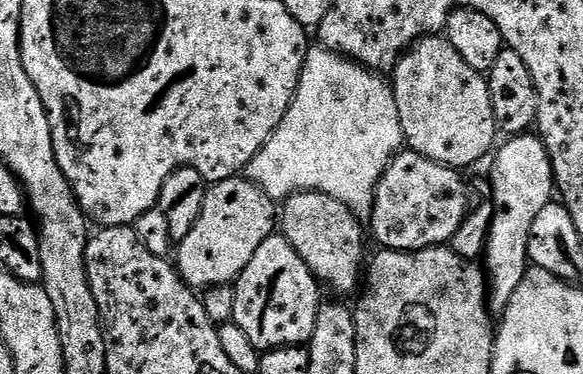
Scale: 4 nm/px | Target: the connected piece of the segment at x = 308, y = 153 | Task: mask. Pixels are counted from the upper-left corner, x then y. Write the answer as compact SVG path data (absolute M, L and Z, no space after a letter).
M321 46L307 47L304 70L300 74L300 82L296 86L292 106L288 106L288 114L284 114L284 118L280 118L280 126L276 126L276 130L272 130L268 142L264 142L264 146L258 151L256 158L252 158L252 162L248 162L244 173L246 179L251 180L256 186L260 186L260 190L264 190L264 194L268 194L268 198L275 202L283 202L297 192L319 192L320 194L328 195L329 198L334 198L338 202L342 202L359 222L369 221L372 206L374 205L376 186L384 170L404 148L402 127L400 126L400 110L396 110L394 90L387 81L385 84L382 80L385 79L379 73L371 72L370 69L365 68L363 64L356 63L349 56L342 56L338 52L333 52Z

